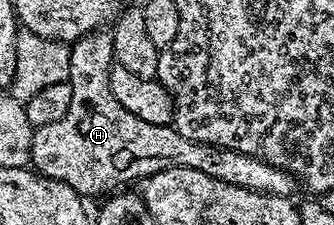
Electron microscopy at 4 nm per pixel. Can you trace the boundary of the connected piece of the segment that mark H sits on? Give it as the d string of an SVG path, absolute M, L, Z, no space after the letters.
M107 29L95 30L92 34L82 36L70 46L70 72L74 97L70 100L70 109L66 116L58 120L58 124L37 126L32 131L31 169L42 177L53 178L74 188L81 196L88 194L104 194L119 191L127 182L149 178L154 172L162 172L166 168L185 166L198 168L198 172L206 172L206 176L214 176L218 180L226 180L226 184L238 184L240 188L250 188L254 192L273 194L283 198L292 198L298 190L296 177L282 168L274 168L274 164L266 164L254 156L246 156L242 152L223 150L221 146L202 144L194 140L186 140L176 131L175 125L155 126L146 124L146 120L138 120L134 112L126 112L122 104L114 98L110 90L110 72L114 65L112 55L112 35Z

